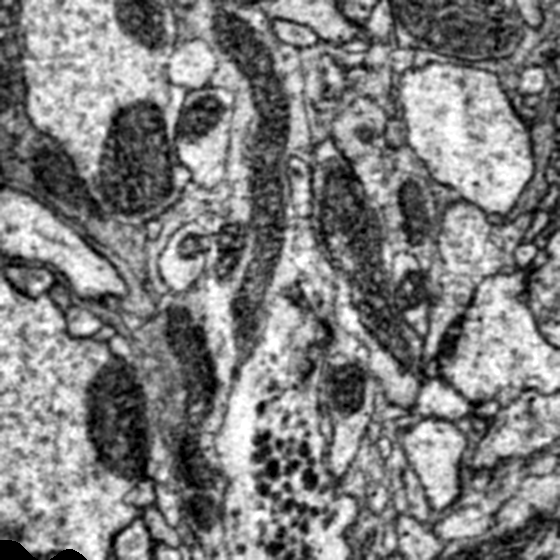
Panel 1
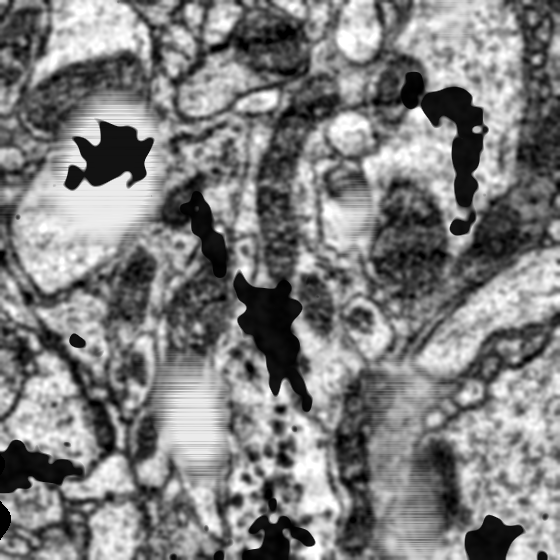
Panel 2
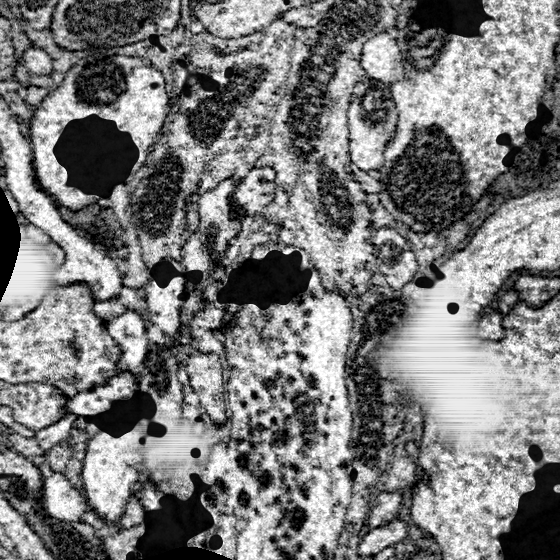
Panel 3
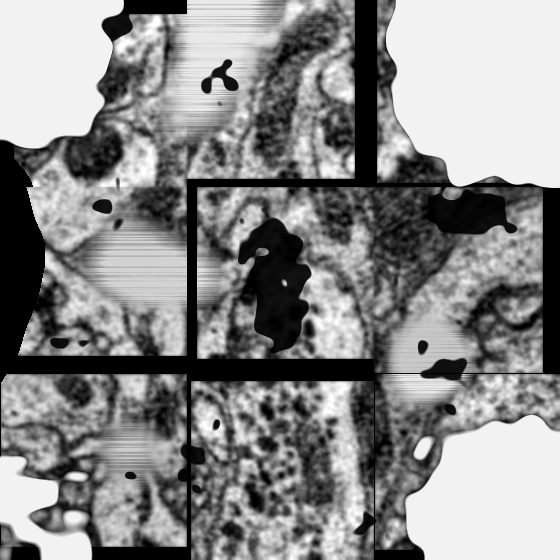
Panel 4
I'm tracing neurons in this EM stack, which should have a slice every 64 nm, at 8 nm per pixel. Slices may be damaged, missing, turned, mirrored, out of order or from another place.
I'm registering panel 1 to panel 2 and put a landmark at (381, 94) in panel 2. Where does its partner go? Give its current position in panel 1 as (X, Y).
(162, 26)

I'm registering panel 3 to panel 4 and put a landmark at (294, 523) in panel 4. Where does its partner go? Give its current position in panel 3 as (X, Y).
(279, 480)

